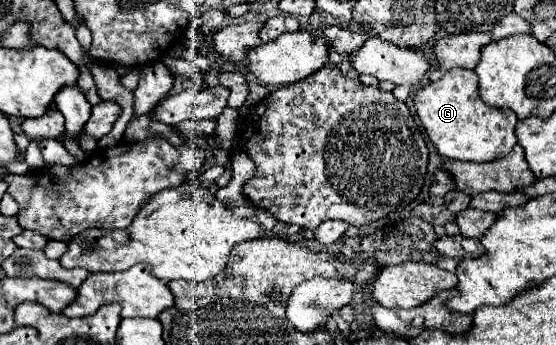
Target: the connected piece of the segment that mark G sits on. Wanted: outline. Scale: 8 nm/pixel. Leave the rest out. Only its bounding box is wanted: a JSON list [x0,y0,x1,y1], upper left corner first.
[414,70,518,162]

